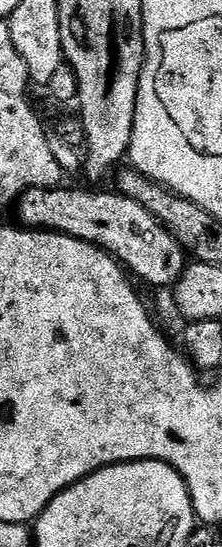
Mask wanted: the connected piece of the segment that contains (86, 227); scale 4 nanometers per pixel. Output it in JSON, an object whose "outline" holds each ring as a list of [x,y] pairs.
{"outline":[[[30,189],[17,202],[18,224],[25,229],[64,233],[87,241],[110,253],[124,270],[140,277],[147,285],[174,286],[189,258],[175,242],[172,233],[139,203],[122,197],[117,191],[94,193],[91,189]]]}

